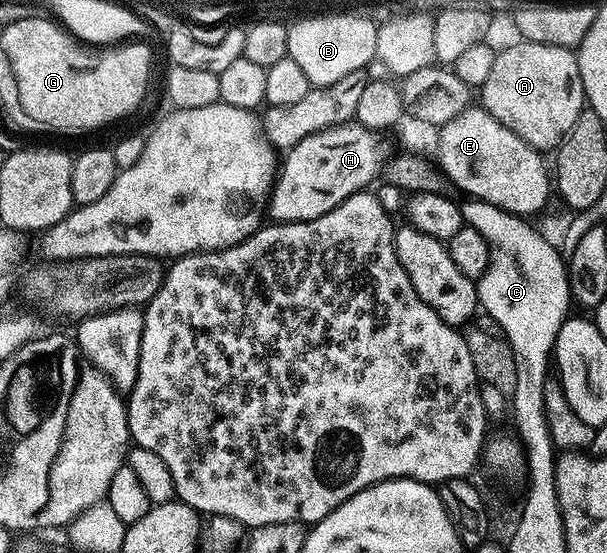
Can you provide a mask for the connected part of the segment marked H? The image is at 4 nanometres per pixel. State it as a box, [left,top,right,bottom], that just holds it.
[267,121,383,223]

